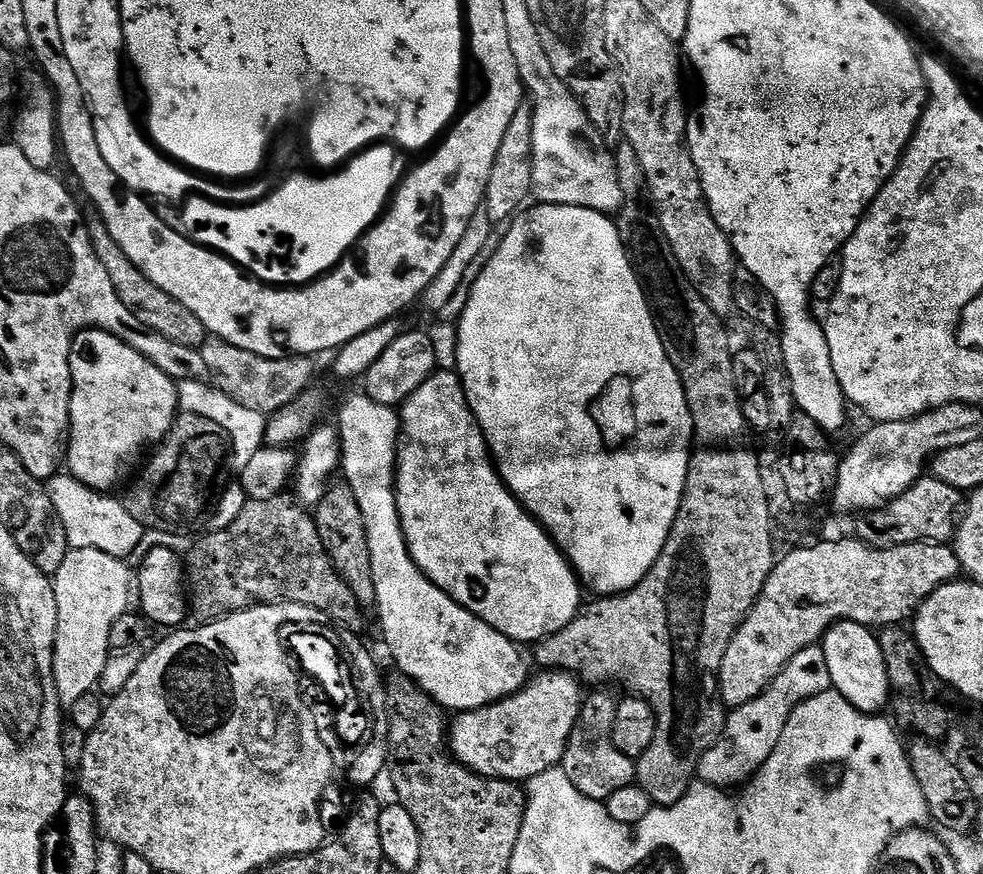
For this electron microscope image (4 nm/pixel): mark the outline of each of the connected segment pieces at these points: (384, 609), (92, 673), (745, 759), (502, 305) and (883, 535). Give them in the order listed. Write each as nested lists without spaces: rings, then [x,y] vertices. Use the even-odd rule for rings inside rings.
[[[367,394],[359,395],[350,397],[340,408],[340,424],[338,423],[340,468],[342,473],[344,472],[344,476],[342,476],[343,483],[348,484],[354,490],[354,498],[358,498],[358,510],[362,510],[362,518],[366,522],[366,542],[370,546],[370,574],[374,578],[374,594],[376,595],[374,611],[380,615],[380,628],[384,631],[384,640],[388,643],[388,652],[392,655],[393,662],[400,667],[397,669],[403,675],[411,678],[423,692],[430,694],[430,698],[437,700],[445,710],[452,711],[453,708],[453,713],[456,714],[473,712],[475,708],[505,700],[506,697],[519,692],[530,679],[530,671],[528,672],[523,658],[520,657],[521,649],[517,647],[513,640],[506,638],[498,630],[494,630],[494,626],[482,622],[482,618],[478,618],[470,610],[466,610],[458,602],[454,602],[454,598],[450,598],[450,594],[446,594],[438,586],[434,586],[434,582],[430,582],[430,578],[426,578],[424,571],[414,562],[412,555],[408,553],[408,544],[404,541],[404,531],[400,525],[400,515],[396,505],[396,442],[400,435],[400,418],[397,409],[393,405],[374,402]]]
[[[73,548],[62,562],[54,577],[56,601],[58,602],[58,626],[54,646],[54,682],[61,705],[70,706],[82,698],[82,694],[93,691],[100,683],[100,675],[110,659],[108,639],[110,626],[129,611],[128,595],[134,592],[134,572],[121,557],[102,554],[102,550]]]
[[[813,646],[794,654],[790,662],[774,678],[774,682],[758,698],[746,702],[740,708],[731,709],[724,722],[724,734],[715,746],[702,754],[697,777],[715,788],[736,790],[748,783],[756,772],[774,754],[790,714],[802,703],[832,688],[826,655],[820,646]]]
[[[537,203],[536,208],[529,207],[527,210],[521,211],[507,225],[508,233],[504,236],[504,241],[500,245],[495,245],[494,251],[491,253],[492,261],[485,266],[480,272],[480,277],[476,281],[473,279],[472,293],[468,296],[468,301],[464,304],[464,313],[460,316],[460,329],[456,332],[456,365],[455,371],[458,373],[464,393],[468,399],[470,410],[474,414],[474,418],[478,422],[478,426],[482,430],[484,440],[488,444],[488,450],[492,453],[492,459],[496,465],[504,484],[508,487],[508,491],[523,504],[531,516],[544,527],[545,532],[552,537],[552,541],[556,543],[557,548],[563,552],[564,557],[568,559],[572,565],[573,572],[585,585],[588,584],[596,591],[595,595],[600,598],[610,596],[618,596],[622,592],[628,592],[634,586],[638,586],[644,581],[644,577],[648,575],[648,571],[655,566],[658,558],[662,554],[662,550],[668,541],[670,530],[676,521],[676,515],[680,513],[680,503],[682,502],[682,494],[686,486],[686,474],[688,473],[688,461],[694,447],[694,429],[692,426],[692,415],[690,414],[690,406],[686,402],[686,394],[682,382],[678,378],[678,370],[674,370],[674,366],[670,362],[670,358],[666,354],[666,350],[662,346],[662,338],[656,329],[656,323],[652,317],[652,311],[648,308],[648,300],[644,296],[644,288],[640,285],[640,280],[636,276],[636,271],[632,268],[632,263],[628,261],[626,250],[622,246],[622,238],[620,231],[616,228],[615,219],[609,218],[605,213],[595,212],[589,208],[579,208],[578,206],[558,206],[557,204],[541,204]]]
[[[926,474],[891,503],[863,513],[857,519],[855,535],[872,548],[893,548],[895,545],[923,542],[949,543],[955,537],[961,500],[962,494],[956,488],[936,476]]]

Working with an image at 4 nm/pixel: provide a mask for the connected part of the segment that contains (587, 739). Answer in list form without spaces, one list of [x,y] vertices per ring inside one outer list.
[[[596,690],[583,697],[578,722],[566,742],[562,767],[566,778],[578,786],[586,798],[607,802],[610,794],[618,794],[618,790],[630,788],[636,784],[636,761],[626,758],[618,746],[614,746],[612,730],[614,728],[614,710],[618,703],[608,690]]]

